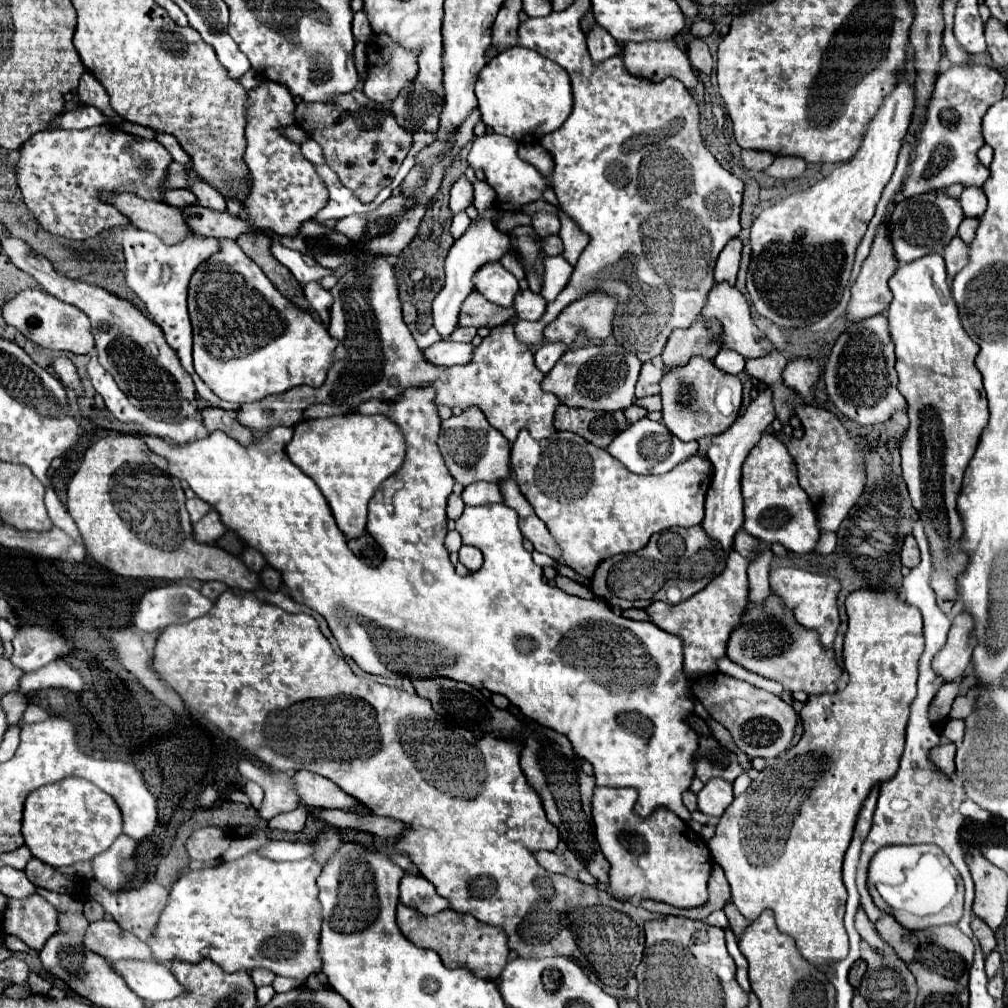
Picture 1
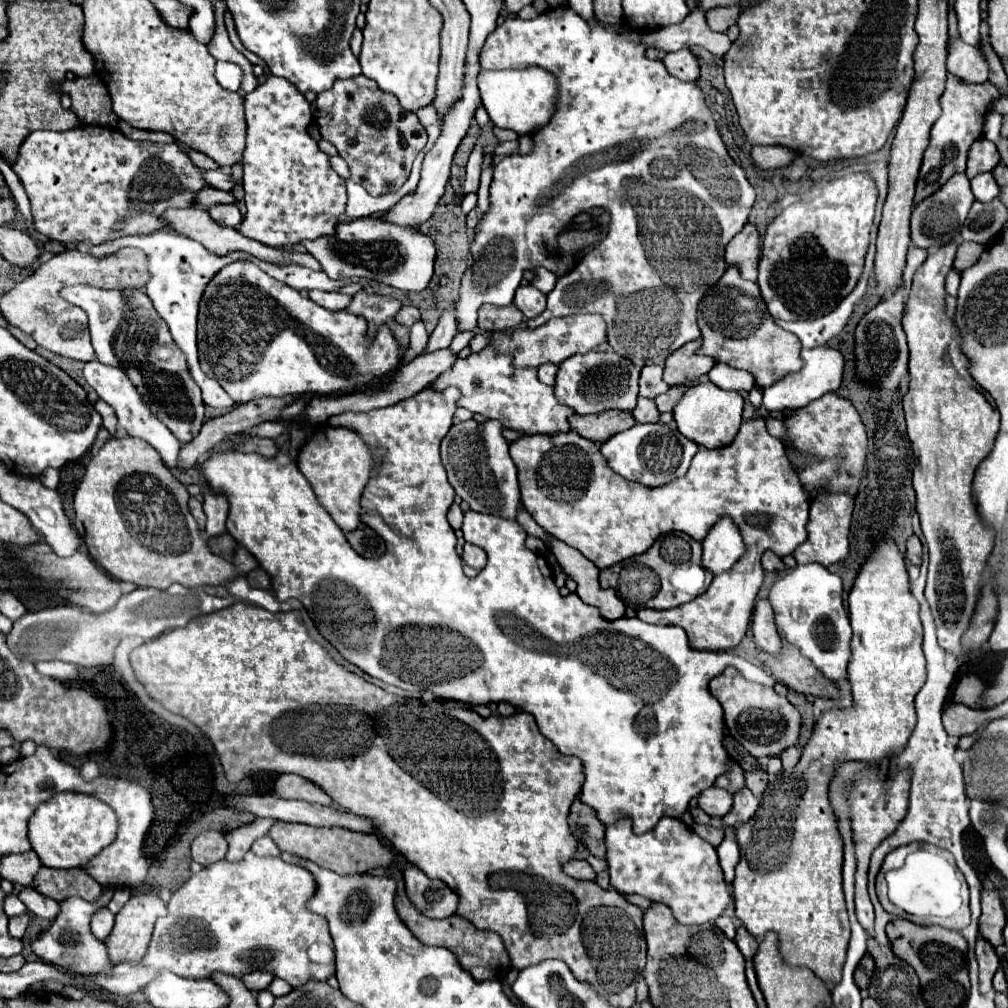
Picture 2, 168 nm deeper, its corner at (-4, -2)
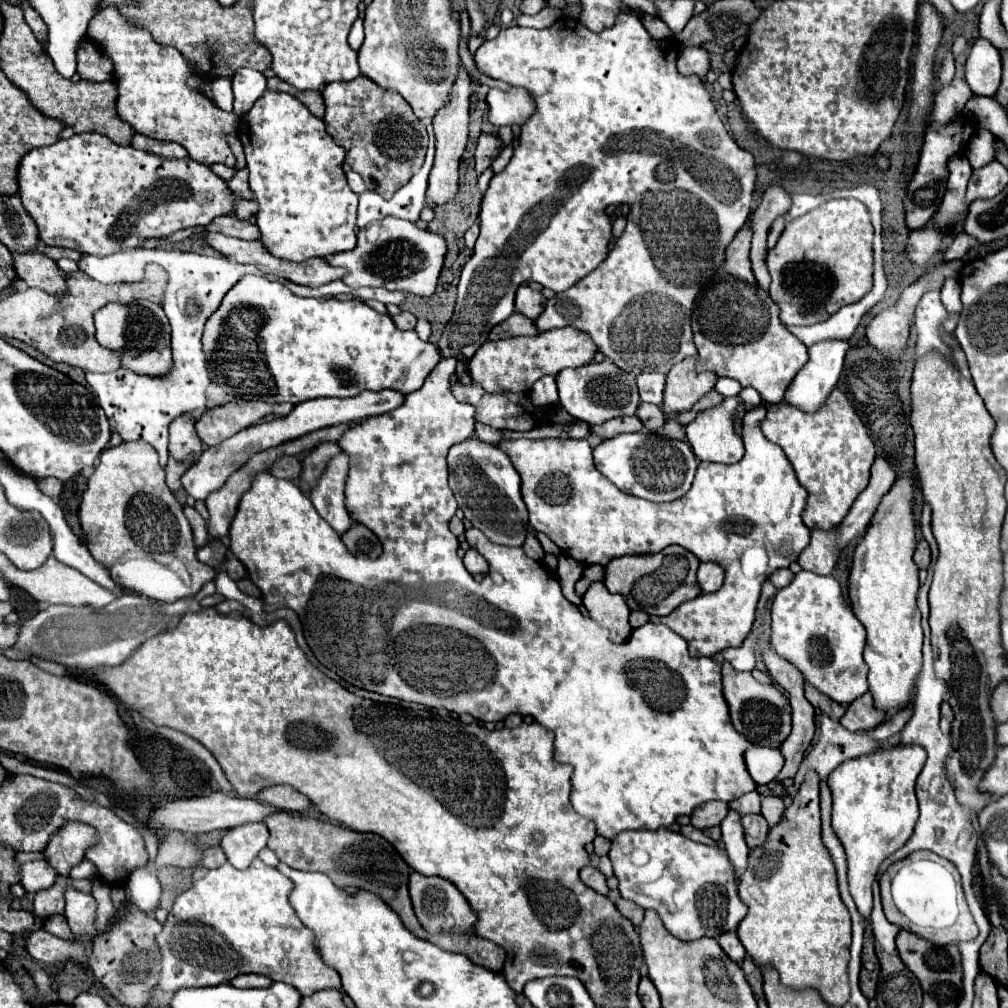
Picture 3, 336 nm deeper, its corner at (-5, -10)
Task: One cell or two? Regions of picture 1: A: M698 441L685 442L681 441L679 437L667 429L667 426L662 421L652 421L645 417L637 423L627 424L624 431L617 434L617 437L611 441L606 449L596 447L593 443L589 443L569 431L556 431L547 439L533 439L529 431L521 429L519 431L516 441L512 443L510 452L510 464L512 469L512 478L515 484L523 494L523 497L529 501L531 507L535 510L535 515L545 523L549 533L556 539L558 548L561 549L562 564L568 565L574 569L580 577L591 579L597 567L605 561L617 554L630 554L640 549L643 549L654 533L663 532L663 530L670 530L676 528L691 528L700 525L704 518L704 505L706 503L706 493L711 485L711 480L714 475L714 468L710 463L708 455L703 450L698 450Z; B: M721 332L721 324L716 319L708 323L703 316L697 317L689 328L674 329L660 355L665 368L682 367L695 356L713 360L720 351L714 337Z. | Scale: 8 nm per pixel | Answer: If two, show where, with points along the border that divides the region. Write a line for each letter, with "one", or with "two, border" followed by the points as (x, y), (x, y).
A: two, border (697, 449), (685, 460), (660, 474), (633, 473), (605, 450)
B: one

